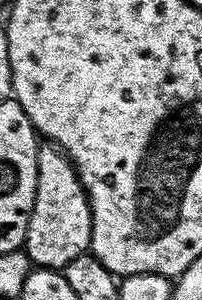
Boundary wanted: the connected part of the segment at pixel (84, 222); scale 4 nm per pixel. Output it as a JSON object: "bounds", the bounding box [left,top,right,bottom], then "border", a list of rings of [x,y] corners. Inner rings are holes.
{"bounds":[25,145,91,269],"border":[[[43,145],[37,157],[37,197],[29,217],[25,250],[27,258],[35,267],[53,267],[62,269],[73,257],[88,254],[91,246],[91,202],[87,200],[87,191],[75,172],[71,160],[54,145]]]}

